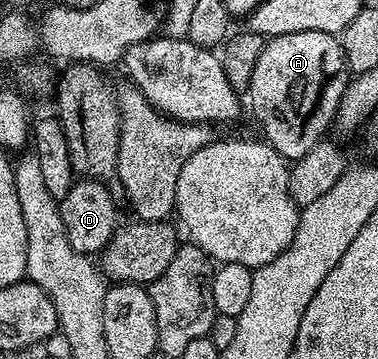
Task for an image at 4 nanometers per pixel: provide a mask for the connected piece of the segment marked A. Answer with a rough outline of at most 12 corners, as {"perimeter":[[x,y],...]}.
{"perimeter":[[336,34],[270,38],[249,86],[262,136],[300,161],[348,80]]}

